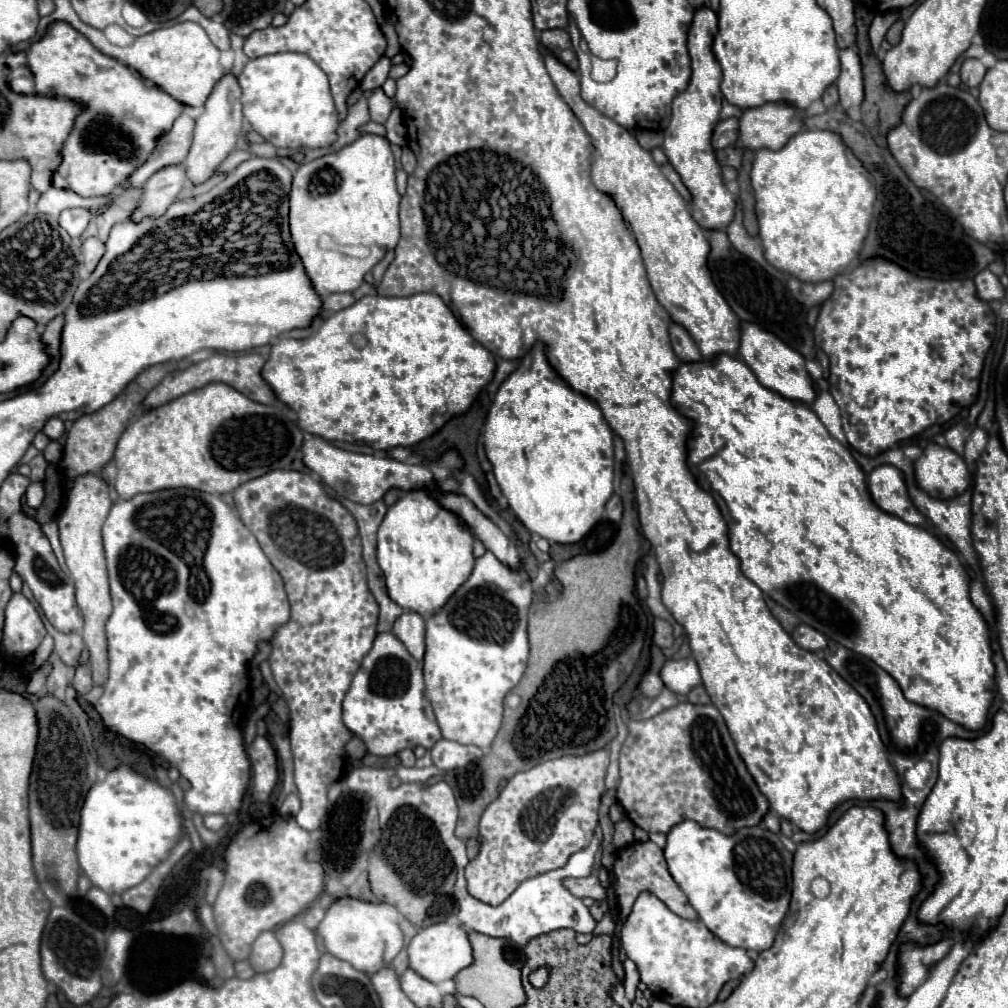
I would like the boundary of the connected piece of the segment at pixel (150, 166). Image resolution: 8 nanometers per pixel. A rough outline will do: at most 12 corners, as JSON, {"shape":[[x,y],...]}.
{"shape":[[180,115],[158,139],[148,161],[128,175],[126,185],[142,187],[168,165],[184,163],[194,119]]}

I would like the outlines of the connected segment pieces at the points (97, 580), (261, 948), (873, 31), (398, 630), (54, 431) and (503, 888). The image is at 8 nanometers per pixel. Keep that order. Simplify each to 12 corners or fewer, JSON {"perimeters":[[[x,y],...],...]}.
{"perimeters":[[[82,475],[58,519],[96,685],[112,613],[102,525],[110,487]],[[264,931],[248,957],[256,973],[276,969],[282,945],[272,931]],[[896,11],[876,15],[870,25],[870,45],[878,53],[880,43],[898,19]],[[406,611],[392,633],[408,653],[424,659],[424,619]],[[48,419],[42,429],[50,439],[64,433],[60,419]],[[608,749],[516,773],[468,891],[500,905],[598,825]]]}

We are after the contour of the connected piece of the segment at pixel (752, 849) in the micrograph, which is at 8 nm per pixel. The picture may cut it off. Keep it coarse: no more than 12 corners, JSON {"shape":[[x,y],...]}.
{"shape":[[682,821],[664,857],[722,943],[772,947],[792,853]]}

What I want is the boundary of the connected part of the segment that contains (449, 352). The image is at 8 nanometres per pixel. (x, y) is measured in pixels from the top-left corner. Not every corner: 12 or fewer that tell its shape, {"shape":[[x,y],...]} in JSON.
{"shape":[[434,293],[358,299],[262,377],[302,431],[410,447],[494,355]]}

